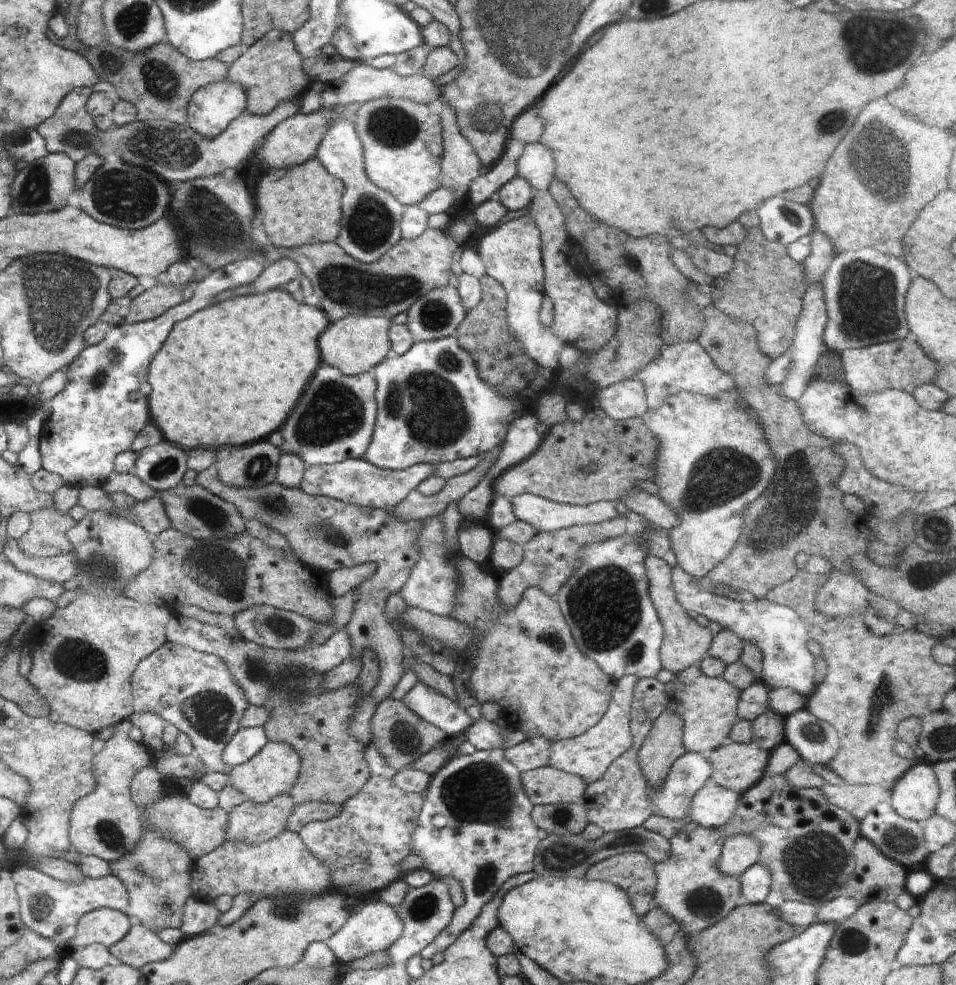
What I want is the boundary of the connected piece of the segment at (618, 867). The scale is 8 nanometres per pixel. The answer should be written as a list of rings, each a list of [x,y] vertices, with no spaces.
[[[640,852],[620,854],[589,866],[584,879],[610,882],[622,888],[636,916],[646,916],[657,908],[654,900],[656,874],[654,864]]]

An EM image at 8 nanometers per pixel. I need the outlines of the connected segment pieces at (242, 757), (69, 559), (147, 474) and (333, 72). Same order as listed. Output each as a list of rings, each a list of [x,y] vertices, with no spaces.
[[[241,727],[230,741],[226,744],[222,752],[224,764],[234,768],[256,756],[264,746],[268,738],[263,728]]]
[[[12,538],[7,540],[3,554],[8,558],[8,562],[14,568],[18,568],[20,572],[32,574],[36,578],[52,580],[58,584],[74,578],[80,568],[80,564],[78,564],[76,556],[72,556],[72,552],[58,557],[38,558],[38,556],[24,554],[18,542]]]
[[[164,439],[143,452],[125,451],[114,458],[114,471],[133,472],[158,492],[181,483],[187,470],[186,450]]]
[[[318,54],[318,56],[308,56],[308,58],[304,59],[303,66],[310,83],[329,83],[340,79],[360,63],[360,61],[342,58],[328,60],[328,57]]]

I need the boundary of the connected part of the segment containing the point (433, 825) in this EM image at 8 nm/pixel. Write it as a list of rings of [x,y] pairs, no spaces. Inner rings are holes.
[[[492,748],[476,750],[472,755],[455,755],[431,776],[423,793],[418,826],[410,836],[412,854],[423,859],[422,869],[428,870],[434,878],[458,880],[465,902],[455,908],[450,924],[420,952],[422,959],[444,953],[454,944],[506,880],[534,870],[536,846],[546,834],[532,821],[534,805],[522,788],[520,774],[522,772],[506,760],[503,748]]]

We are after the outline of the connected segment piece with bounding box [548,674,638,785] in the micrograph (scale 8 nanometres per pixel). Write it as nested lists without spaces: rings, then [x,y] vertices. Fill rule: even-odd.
[[[626,674],[620,680],[616,680],[614,692],[610,696],[608,710],[598,724],[594,724],[592,728],[588,728],[578,737],[552,740],[550,756],[548,756],[550,766],[582,778],[586,785],[597,782],[602,778],[608,766],[632,746],[633,735],[630,730],[630,713],[636,682],[638,682],[638,678],[632,676],[632,674]]]

